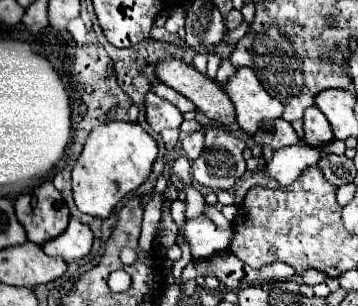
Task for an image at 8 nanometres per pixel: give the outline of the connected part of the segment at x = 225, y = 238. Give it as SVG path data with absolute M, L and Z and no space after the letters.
M204 214L196 218L186 218L184 228L178 230L178 234L184 236L194 260L206 260L214 252L226 250L232 240L232 230L216 228L212 220L206 218Z

